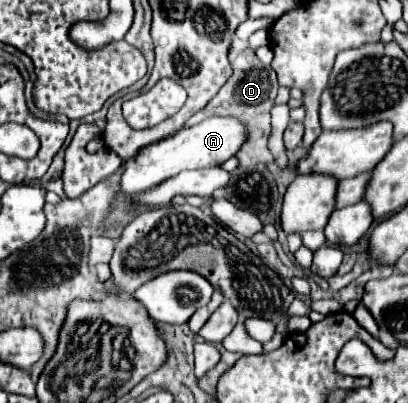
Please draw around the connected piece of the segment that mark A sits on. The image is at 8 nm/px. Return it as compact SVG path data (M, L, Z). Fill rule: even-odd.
M209 118L197 126L183 128L169 138L147 144L131 160L123 164L121 192L137 194L137 192L149 190L151 186L179 174L181 170L219 166L221 162L229 160L241 148L241 144L245 142L245 136L247 136L245 128L235 118Z

